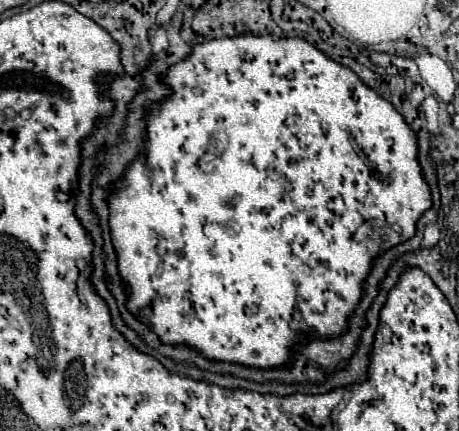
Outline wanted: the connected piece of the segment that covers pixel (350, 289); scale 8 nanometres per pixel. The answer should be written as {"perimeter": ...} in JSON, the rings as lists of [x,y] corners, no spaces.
{"perimeter":[[[270,35],[214,39],[196,45],[190,59],[174,65],[162,79],[174,89],[174,95],[150,107],[146,117],[148,147],[128,167],[126,179],[116,183],[116,191],[108,199],[118,269],[128,285],[128,309],[140,321],[150,323],[164,343],[188,343],[208,359],[234,361],[260,369],[288,363],[290,347],[294,343],[306,343],[308,333],[320,339],[342,335],[346,331],[346,319],[362,297],[362,285],[370,273],[372,259],[410,239],[418,217],[432,207],[430,187],[418,165],[416,133],[406,125],[402,115],[386,99],[366,87],[354,71],[334,63],[304,39],[274,39]]]}

